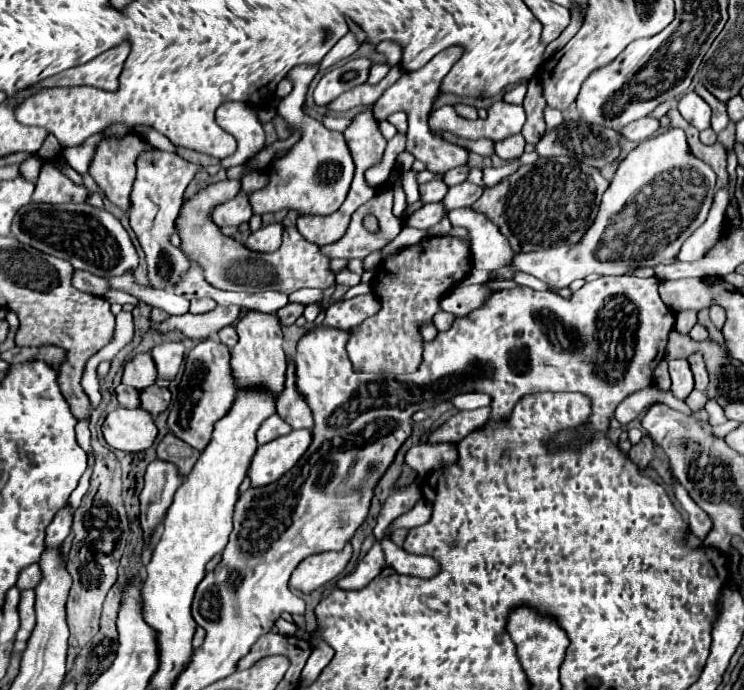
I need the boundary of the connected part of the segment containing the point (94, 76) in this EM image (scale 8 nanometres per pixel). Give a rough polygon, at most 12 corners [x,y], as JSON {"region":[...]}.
{"region":[[123,42],[87,64],[69,68],[41,86],[119,88],[129,54]]}

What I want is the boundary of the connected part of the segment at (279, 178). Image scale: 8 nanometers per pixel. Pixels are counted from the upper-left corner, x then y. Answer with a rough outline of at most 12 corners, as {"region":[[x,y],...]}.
{"region":[[319,66],[279,102],[301,140],[249,194],[253,214],[333,214],[355,164],[341,132],[301,110]]}

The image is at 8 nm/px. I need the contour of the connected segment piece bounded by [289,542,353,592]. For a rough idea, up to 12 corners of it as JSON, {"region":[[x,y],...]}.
{"region":[[351,544],[305,558],[291,586],[311,592],[343,572]]}

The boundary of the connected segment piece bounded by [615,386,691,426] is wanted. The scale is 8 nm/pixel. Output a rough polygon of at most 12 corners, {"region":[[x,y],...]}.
{"region":[[649,386],[625,398],[615,410],[619,424],[629,424],[645,408],[663,402],[691,412],[669,390]]}

